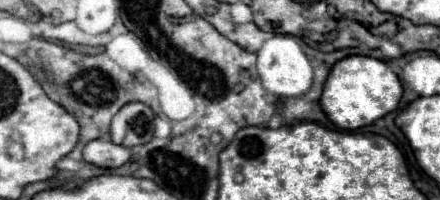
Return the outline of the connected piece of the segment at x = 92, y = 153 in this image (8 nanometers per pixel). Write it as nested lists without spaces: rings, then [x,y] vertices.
[[[95,138],[93,142],[87,142],[83,148],[83,160],[91,162],[101,168],[117,168],[123,166],[131,158],[131,150],[125,146],[117,146],[111,140]]]

